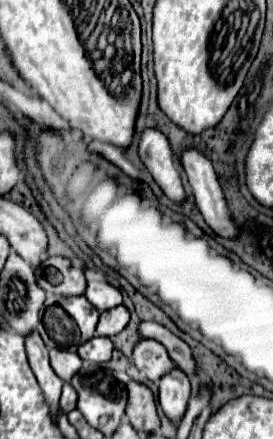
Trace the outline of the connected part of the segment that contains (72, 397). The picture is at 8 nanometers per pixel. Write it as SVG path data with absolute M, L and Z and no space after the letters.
M64 384L64 388L62 388L62 398L60 398L60 408L62 408L62 412L74 410L74 408L76 408L76 400L78 400L76 390L74 390L70 384Z

